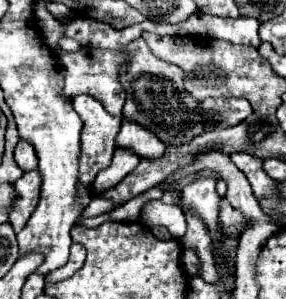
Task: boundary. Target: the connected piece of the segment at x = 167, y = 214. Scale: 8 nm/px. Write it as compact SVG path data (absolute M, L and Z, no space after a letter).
M153 200L147 206L143 206L141 210L141 218L147 226L165 226L169 228L169 232L181 240L185 234L185 216L181 212L181 208L177 208L175 204L163 204L161 200Z

